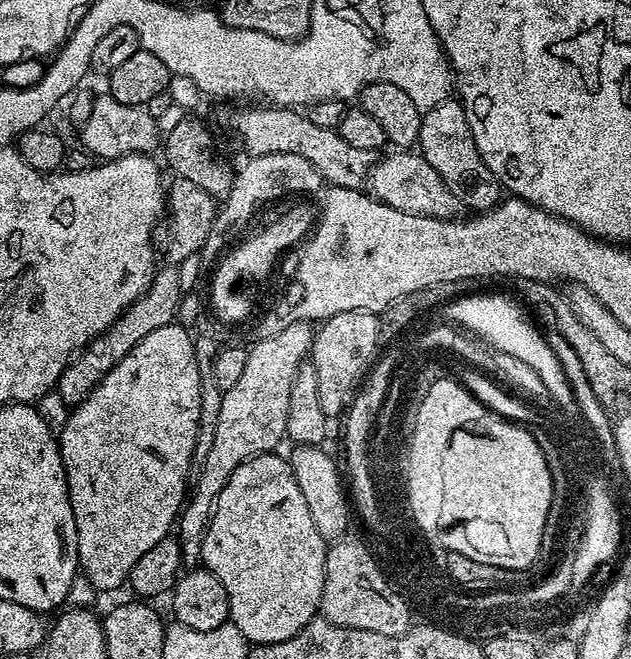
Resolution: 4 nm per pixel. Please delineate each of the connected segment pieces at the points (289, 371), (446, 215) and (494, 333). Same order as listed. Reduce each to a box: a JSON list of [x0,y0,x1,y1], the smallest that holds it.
[[178,322,313,565],[370,150,462,220],[444,294,554,369]]

